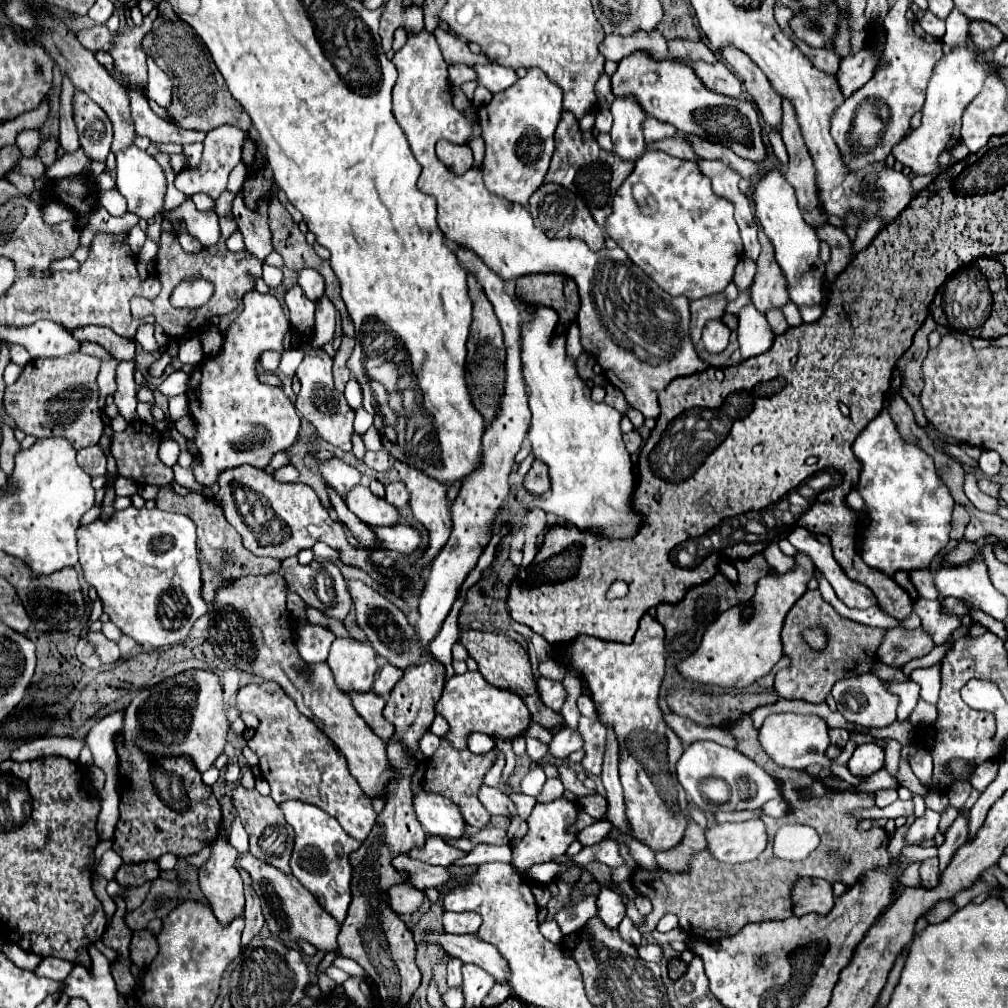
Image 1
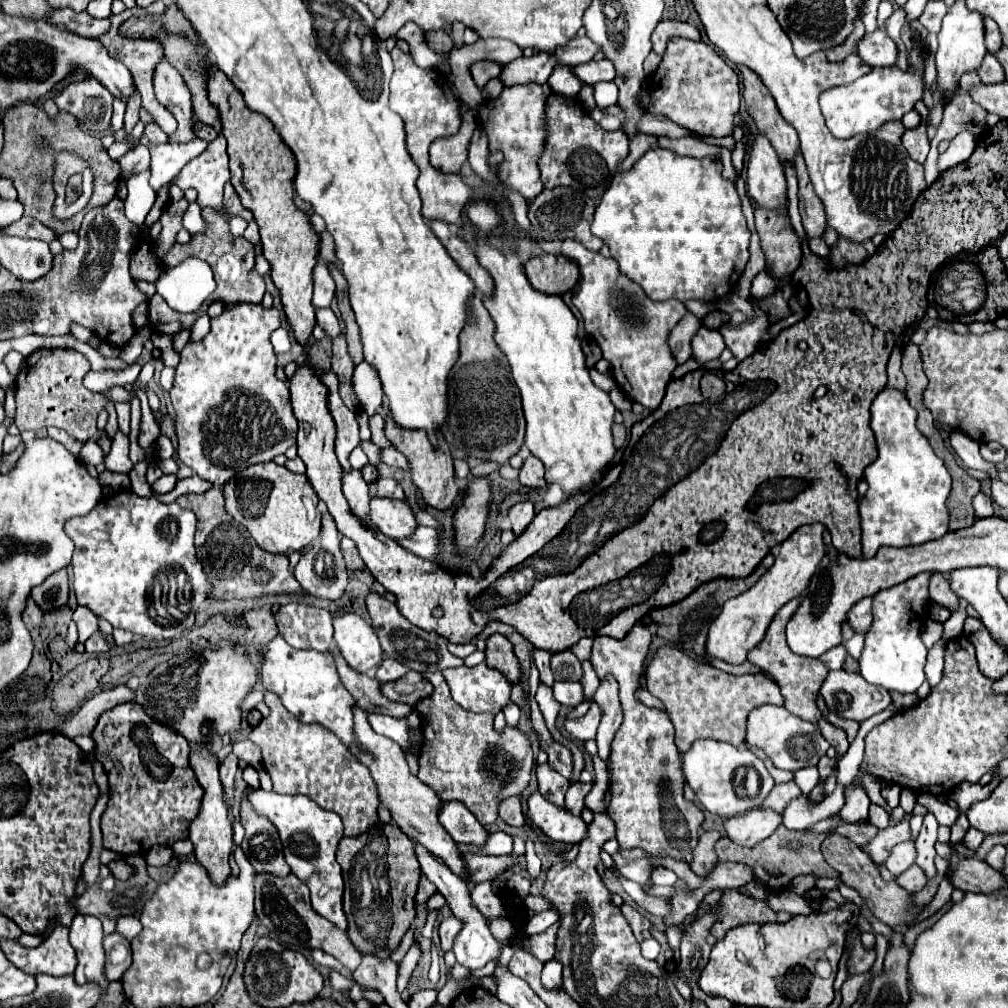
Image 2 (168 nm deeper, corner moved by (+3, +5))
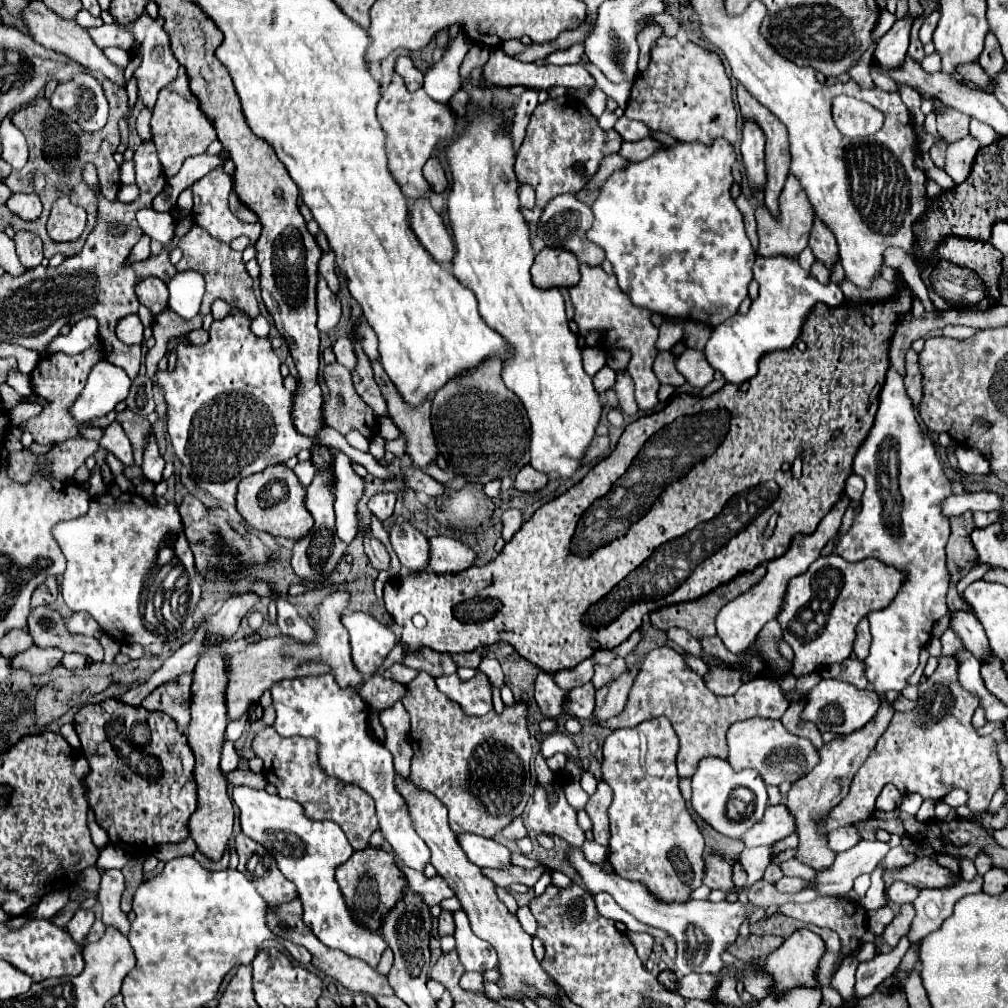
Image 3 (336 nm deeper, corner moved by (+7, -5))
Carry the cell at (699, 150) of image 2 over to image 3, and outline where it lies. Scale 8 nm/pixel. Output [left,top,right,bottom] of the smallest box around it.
[619,138,665,162]

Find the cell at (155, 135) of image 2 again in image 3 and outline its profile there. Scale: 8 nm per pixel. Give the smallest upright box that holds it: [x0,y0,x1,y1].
[137,110,153,142]

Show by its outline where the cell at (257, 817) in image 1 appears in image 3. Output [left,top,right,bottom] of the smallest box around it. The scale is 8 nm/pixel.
[235,832,297,906]

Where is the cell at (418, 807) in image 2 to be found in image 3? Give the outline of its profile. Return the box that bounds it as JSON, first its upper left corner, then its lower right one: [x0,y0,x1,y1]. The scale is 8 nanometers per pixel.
[395,776,557,1004]

